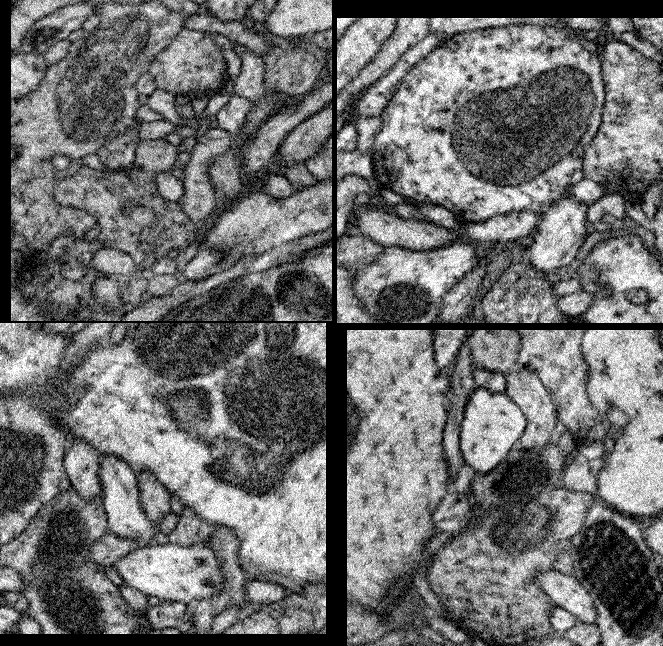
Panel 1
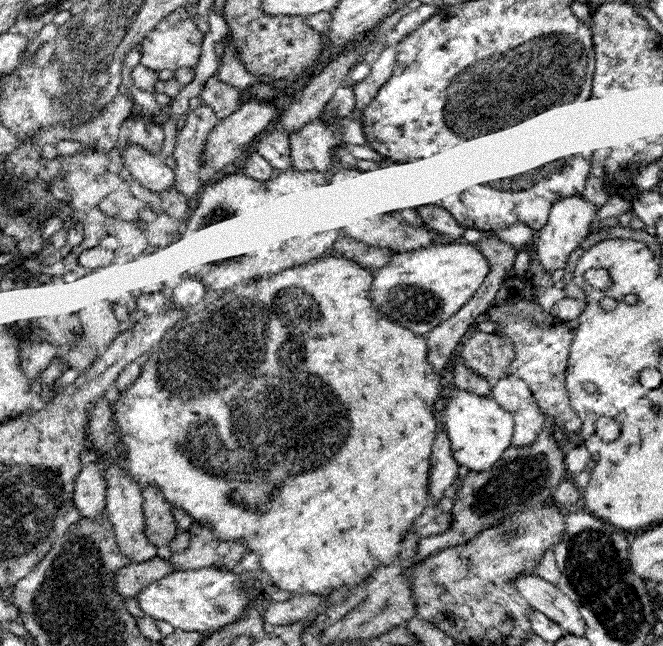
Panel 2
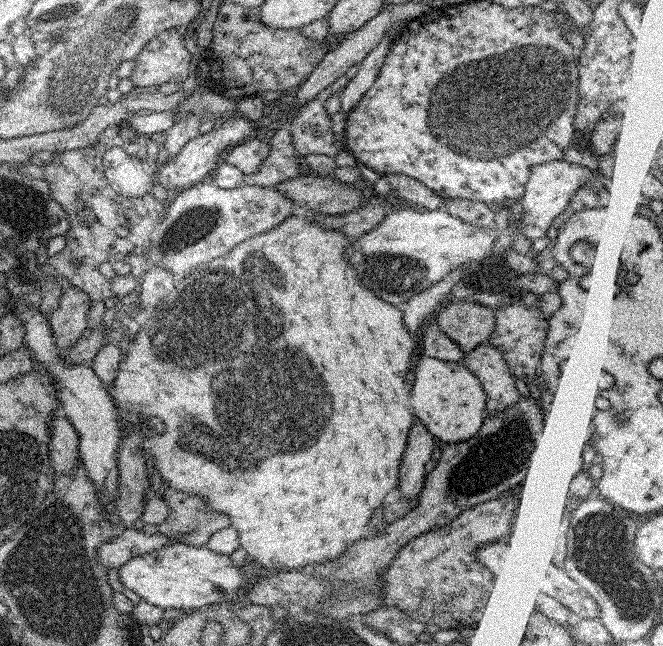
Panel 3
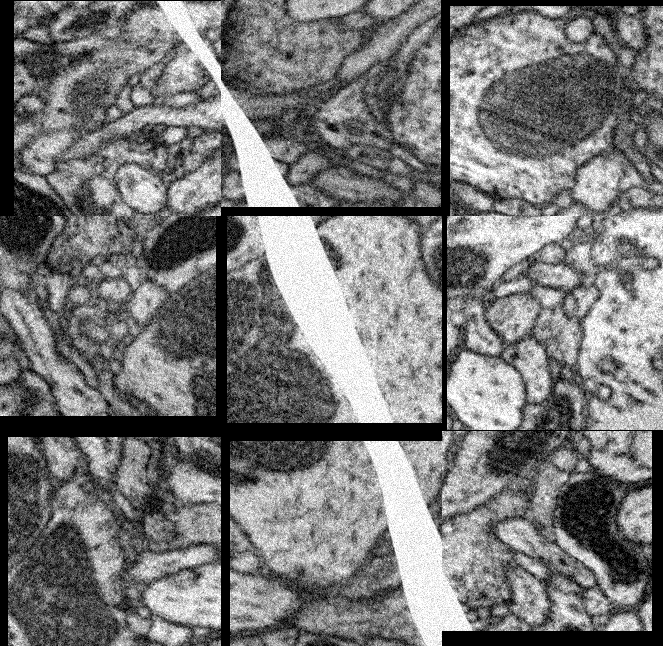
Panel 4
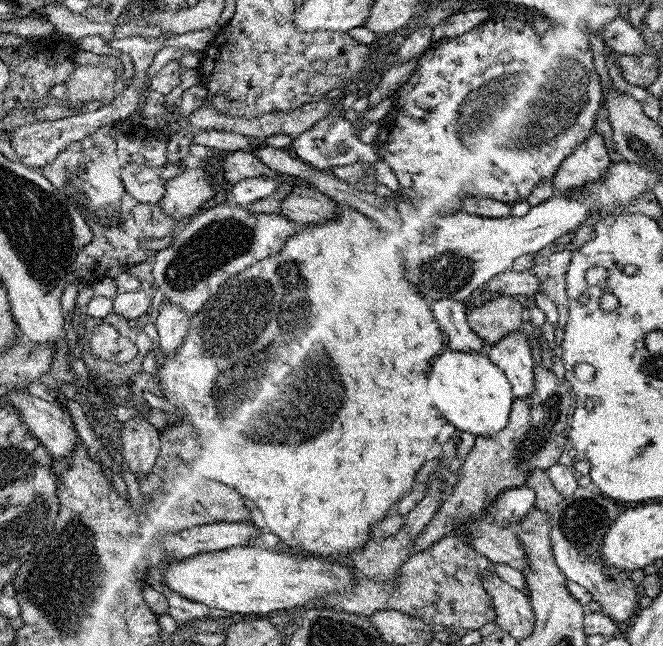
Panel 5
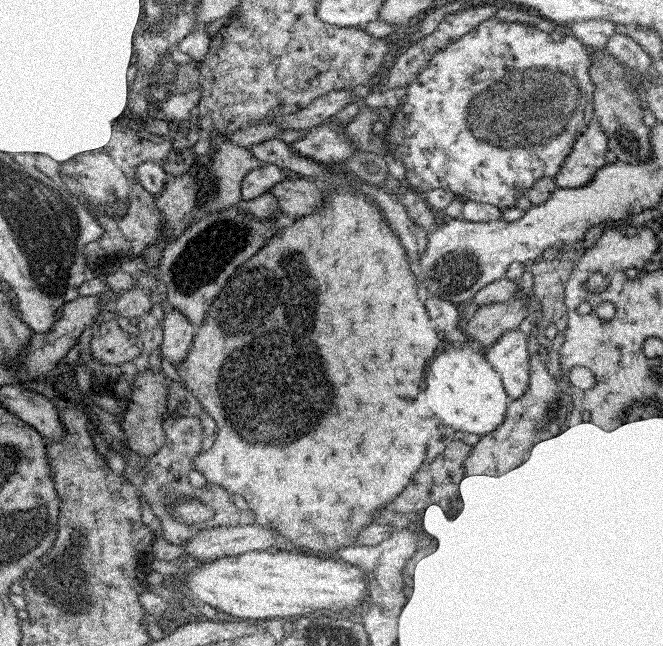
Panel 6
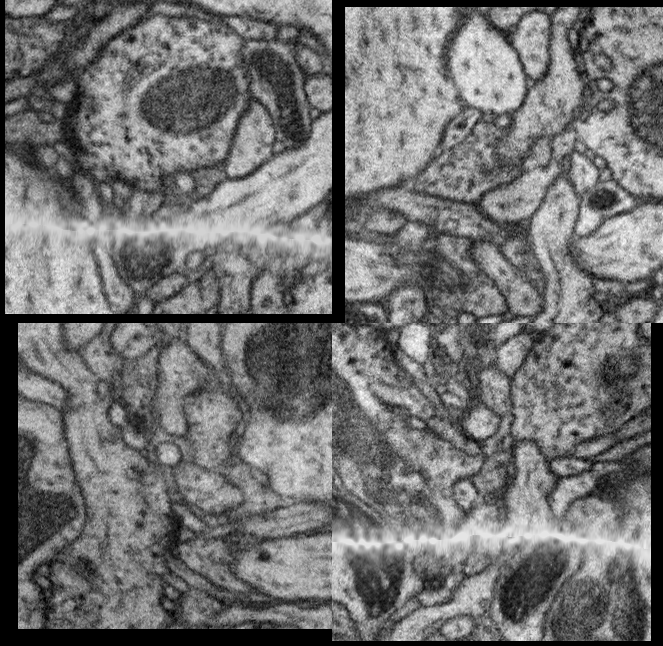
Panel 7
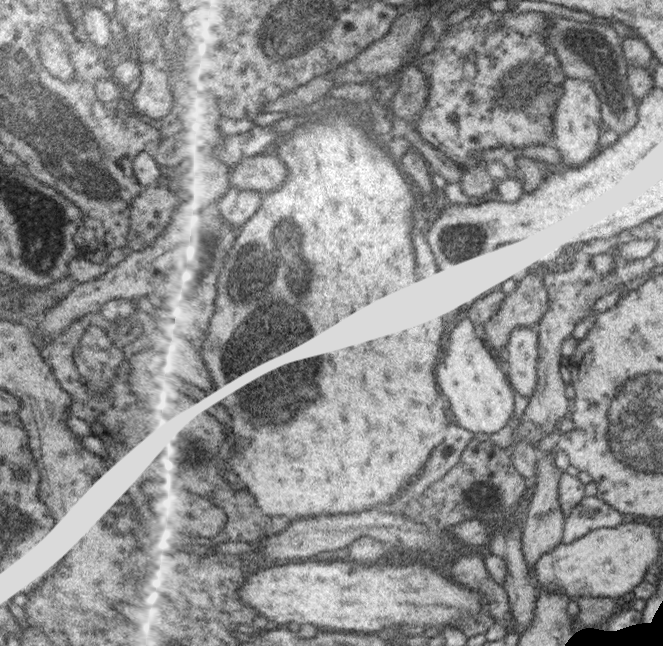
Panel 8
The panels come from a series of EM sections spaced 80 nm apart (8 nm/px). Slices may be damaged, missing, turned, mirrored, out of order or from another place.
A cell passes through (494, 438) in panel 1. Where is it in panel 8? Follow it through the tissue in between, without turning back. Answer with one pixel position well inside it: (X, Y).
(482, 399)

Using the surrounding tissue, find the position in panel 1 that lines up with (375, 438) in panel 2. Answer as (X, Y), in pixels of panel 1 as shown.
(387, 431)

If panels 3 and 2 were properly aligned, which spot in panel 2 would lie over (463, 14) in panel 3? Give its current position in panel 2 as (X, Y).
(483, 8)

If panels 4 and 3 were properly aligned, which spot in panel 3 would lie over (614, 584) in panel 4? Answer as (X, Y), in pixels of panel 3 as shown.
(621, 616)

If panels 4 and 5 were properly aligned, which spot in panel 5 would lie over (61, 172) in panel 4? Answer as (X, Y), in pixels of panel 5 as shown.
(63, 167)

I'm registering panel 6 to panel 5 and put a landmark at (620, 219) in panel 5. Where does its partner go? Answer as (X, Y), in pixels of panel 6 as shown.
(616, 224)

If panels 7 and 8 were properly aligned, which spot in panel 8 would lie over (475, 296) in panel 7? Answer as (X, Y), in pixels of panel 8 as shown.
(463, 618)

